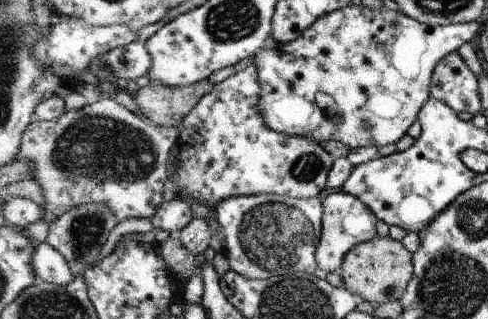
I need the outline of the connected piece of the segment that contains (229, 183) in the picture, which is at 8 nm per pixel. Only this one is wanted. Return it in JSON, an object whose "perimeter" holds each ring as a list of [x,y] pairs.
{"perimeter":[[[255,63],[214,85],[178,127],[176,170],[171,183],[187,201],[177,197],[160,205],[150,219],[157,230],[178,237],[194,218],[191,201],[216,208],[224,199],[255,194],[277,194],[291,198],[321,197],[327,189],[334,157],[322,144],[301,136],[275,131],[263,123],[260,112],[261,86]]]}

